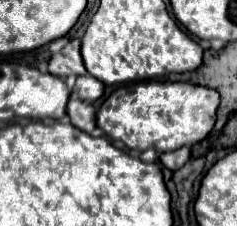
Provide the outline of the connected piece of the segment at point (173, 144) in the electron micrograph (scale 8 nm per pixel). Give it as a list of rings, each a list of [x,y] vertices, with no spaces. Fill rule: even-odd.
[[[148,80],[148,82],[130,82],[120,88],[116,88],[100,106],[96,126],[104,130],[104,134],[112,140],[122,142],[130,150],[144,152],[148,148],[154,148],[156,152],[170,152],[176,148],[182,148],[186,144],[196,144],[204,140],[216,122],[216,108],[218,108],[220,96],[216,90],[198,86],[190,82],[169,82],[161,80]]]

